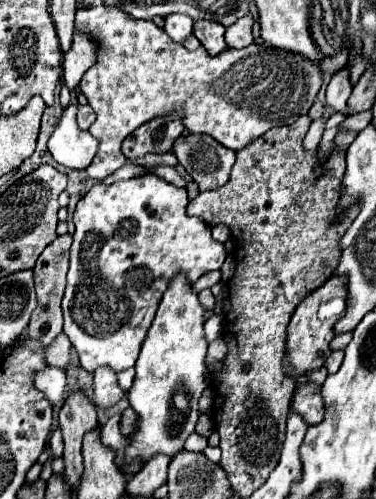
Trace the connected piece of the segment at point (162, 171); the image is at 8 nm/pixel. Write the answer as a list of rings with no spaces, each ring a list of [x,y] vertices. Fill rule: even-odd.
[[[156,165],[156,167],[146,167],[146,171],[148,171],[148,173],[160,175],[162,179],[174,183],[176,187],[186,187],[186,181],[182,179],[182,175],[180,175],[174,167],[168,167],[168,165]]]

